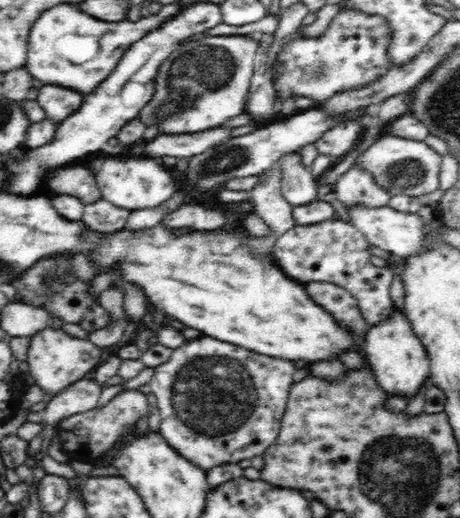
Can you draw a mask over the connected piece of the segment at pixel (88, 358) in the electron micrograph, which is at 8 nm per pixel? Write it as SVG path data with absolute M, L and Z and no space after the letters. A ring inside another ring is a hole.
M43 327L43 331L31 335L29 351L26 362L28 363L30 375L35 379L44 393L57 395L69 387L71 383L81 379L89 378L93 371L100 365L101 348L95 346L88 339L73 338L60 328Z

